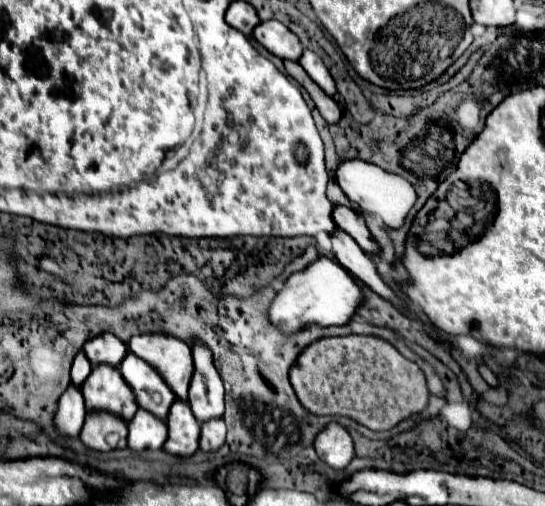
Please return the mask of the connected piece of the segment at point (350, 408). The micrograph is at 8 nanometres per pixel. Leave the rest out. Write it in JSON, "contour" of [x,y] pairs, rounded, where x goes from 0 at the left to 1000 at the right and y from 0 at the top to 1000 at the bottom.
{"contour":[[[692,664],[589,668],[560,688],[530,735],[538,771],[571,818],[640,822],[681,850],[717,850],[754,818],[776,814],[787,771],[772,727]]]}

